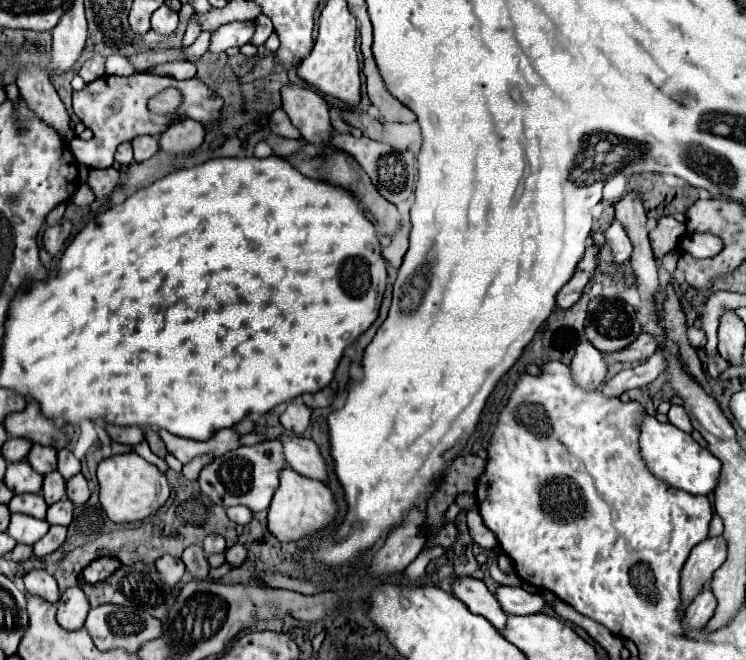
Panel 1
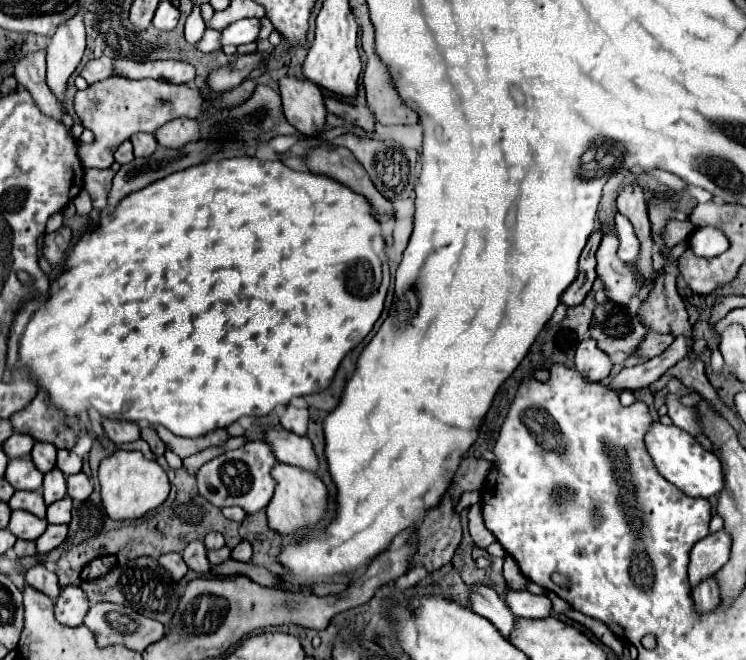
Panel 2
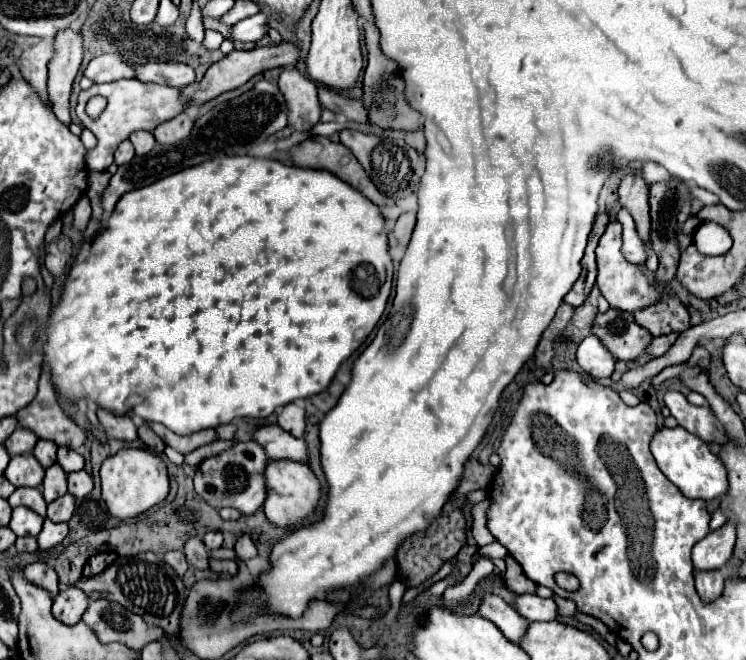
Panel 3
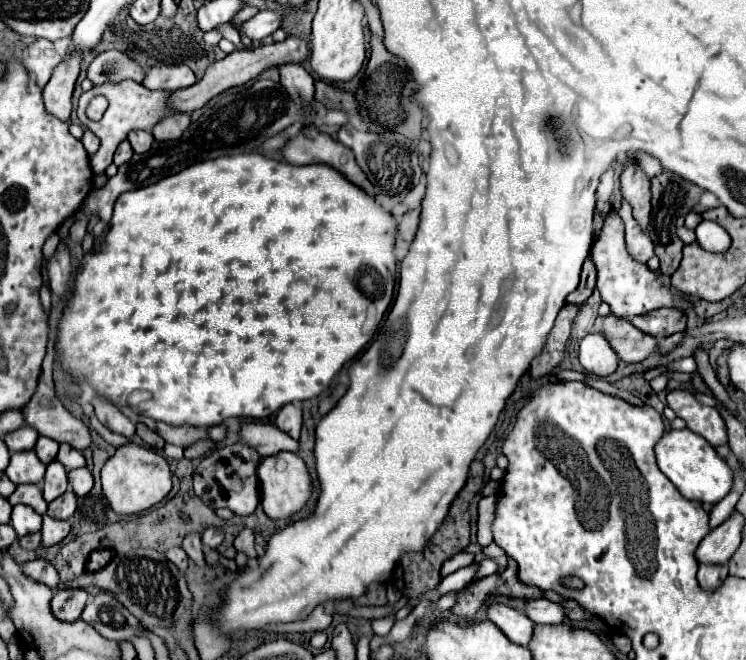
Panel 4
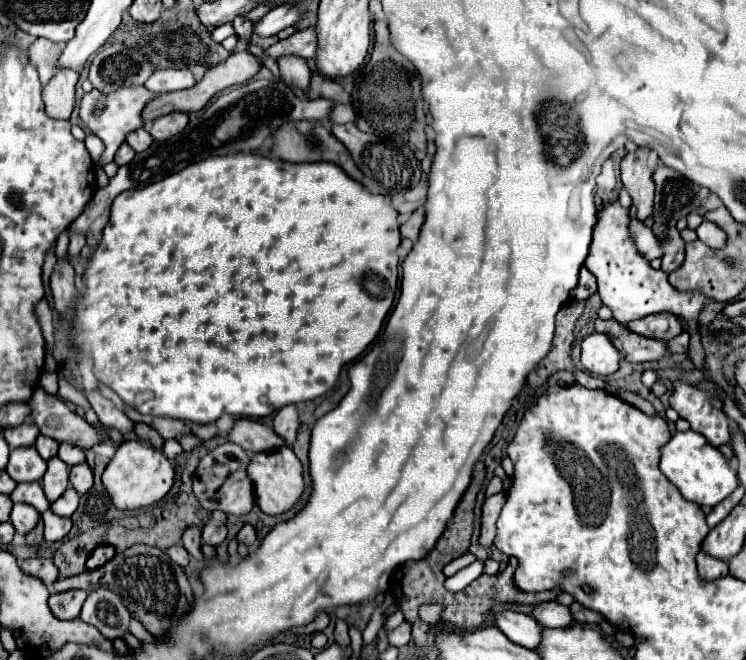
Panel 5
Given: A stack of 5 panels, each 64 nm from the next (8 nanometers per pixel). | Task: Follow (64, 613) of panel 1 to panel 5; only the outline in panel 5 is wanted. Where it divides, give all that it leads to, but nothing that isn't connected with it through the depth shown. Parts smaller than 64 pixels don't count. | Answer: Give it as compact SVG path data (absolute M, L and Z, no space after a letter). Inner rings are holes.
M68 590L68 592L60 592L60 594L52 594L48 604L56 618L74 620L74 618L78 618L86 596L88 596L86 590Z

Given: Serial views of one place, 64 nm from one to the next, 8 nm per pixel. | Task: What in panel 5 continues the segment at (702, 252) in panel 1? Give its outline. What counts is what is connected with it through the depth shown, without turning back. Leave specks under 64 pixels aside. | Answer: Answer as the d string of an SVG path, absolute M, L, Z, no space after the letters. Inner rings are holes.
M704 220L704 222L696 228L696 234L698 234L698 238L700 238L704 244L708 244L710 248L722 248L724 242L726 242L726 234L724 234L716 224L712 224L712 222L708 222L708 220Z

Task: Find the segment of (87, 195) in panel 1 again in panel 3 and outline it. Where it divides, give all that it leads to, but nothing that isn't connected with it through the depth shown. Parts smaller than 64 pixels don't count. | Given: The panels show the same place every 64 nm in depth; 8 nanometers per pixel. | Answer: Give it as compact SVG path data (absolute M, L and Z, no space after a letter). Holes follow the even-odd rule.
M82 196L80 198L80 202L76 202L76 206L74 206L74 230L86 230L86 226L88 226L88 222L90 222L90 200L88 200L88 196Z

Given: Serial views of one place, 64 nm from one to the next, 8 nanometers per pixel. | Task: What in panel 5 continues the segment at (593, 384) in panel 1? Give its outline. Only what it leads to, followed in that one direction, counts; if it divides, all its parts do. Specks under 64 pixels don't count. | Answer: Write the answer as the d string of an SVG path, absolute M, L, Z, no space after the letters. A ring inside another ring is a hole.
M590 334L582 342L582 366L596 376L610 376L618 370L620 352L604 334Z

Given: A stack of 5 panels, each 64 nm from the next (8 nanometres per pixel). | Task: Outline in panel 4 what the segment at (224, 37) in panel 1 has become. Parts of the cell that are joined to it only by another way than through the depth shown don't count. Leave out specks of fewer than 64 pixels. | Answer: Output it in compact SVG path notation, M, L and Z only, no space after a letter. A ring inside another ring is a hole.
M264 10L264 12L258 12L254 18L250 18L248 22L244 22L242 32L246 36L250 36L252 40L262 40L262 38L274 34L282 26L282 22L284 22L284 18L280 12Z

